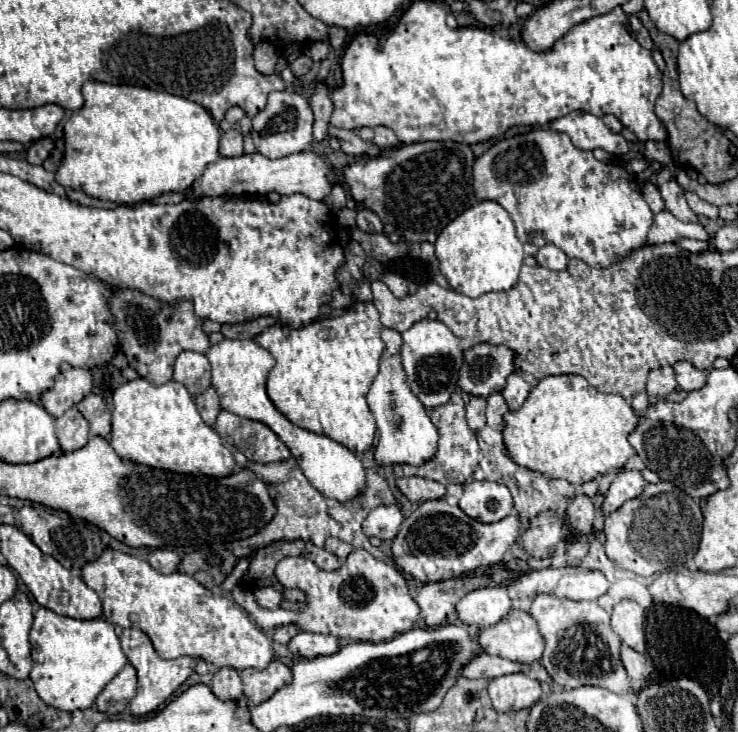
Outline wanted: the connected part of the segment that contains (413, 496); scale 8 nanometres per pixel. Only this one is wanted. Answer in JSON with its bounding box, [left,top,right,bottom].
[396,477,446,503]

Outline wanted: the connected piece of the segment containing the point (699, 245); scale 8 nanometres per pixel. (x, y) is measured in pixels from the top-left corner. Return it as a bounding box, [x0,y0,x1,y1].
[676,239,712,253]

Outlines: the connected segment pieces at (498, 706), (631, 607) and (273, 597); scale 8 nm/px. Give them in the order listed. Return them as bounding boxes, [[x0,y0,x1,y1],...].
[[488,673,540,713],[612,599,646,651],[254,587,282,609]]

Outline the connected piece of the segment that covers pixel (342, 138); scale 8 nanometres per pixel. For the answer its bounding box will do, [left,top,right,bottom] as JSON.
[328,124,378,155]

